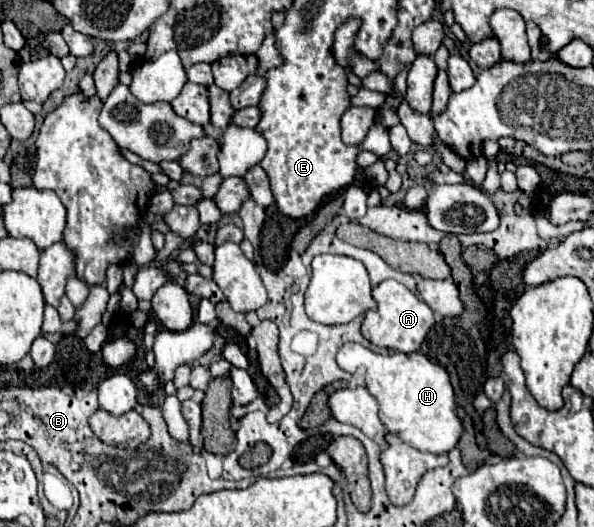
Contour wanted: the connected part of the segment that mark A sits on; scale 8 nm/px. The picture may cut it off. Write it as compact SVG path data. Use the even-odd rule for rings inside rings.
M387 279L387 281L375 285L373 299L375 299L377 307L369 309L365 313L365 321L361 325L363 337L379 347L387 347L393 351L401 351L401 353L417 351L421 347L425 335L429 333L429 329L435 323L433 309L395 279Z

